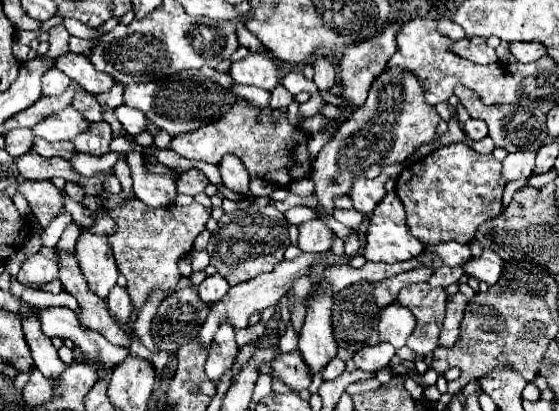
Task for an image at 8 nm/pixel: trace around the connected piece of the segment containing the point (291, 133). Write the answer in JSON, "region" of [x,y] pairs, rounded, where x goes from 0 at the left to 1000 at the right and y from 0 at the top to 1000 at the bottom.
{"region":[[[433,241],[390,294],[365,304],[351,319],[308,333],[301,363],[311,367],[318,382],[365,392],[365,397],[379,397],[379,401],[390,401],[390,392],[401,377],[415,372],[440,401],[447,431],[469,431],[469,436],[494,445],[501,455],[512,455],[522,440],[555,426],[558,387],[547,363],[551,328],[540,314],[519,309],[512,275],[504,275],[497,304],[487,304],[487,265],[483,260],[469,270],[465,294],[458,294],[458,285],[462,285],[462,270],[454,265],[454,255],[447,255],[444,246]]]}

